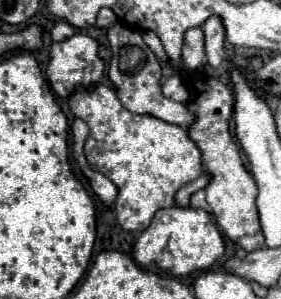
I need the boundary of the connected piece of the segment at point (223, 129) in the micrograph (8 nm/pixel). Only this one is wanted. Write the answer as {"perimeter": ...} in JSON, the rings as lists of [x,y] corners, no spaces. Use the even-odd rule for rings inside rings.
{"perimeter":[[[197,78],[197,80],[191,82],[191,90],[203,90],[203,92],[193,96],[191,102],[187,104],[191,112],[197,116],[195,128],[189,128],[189,136],[195,140],[195,144],[203,152],[205,170],[211,172],[213,178],[211,178],[211,184],[203,188],[203,192],[197,192],[195,196],[191,196],[191,206],[203,208],[205,212],[209,212],[219,224],[219,228],[223,230],[223,234],[231,242],[241,246],[243,250],[251,252],[251,250],[263,248],[265,238],[259,226],[259,214],[255,206],[257,184],[253,176],[245,170],[239,148],[229,134],[229,120],[233,114],[233,94],[225,84],[221,84],[215,78]],[[197,80],[199,84],[195,84]]]}

